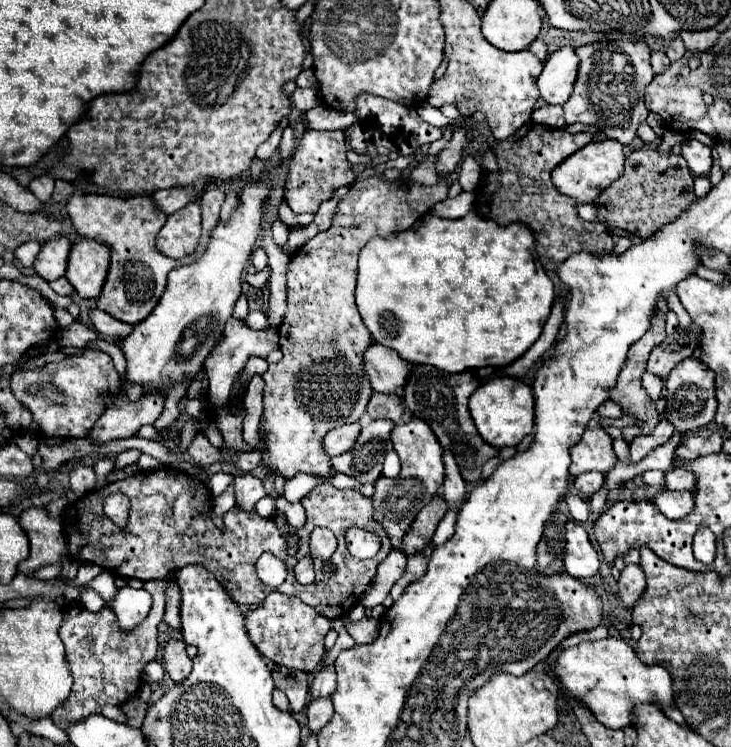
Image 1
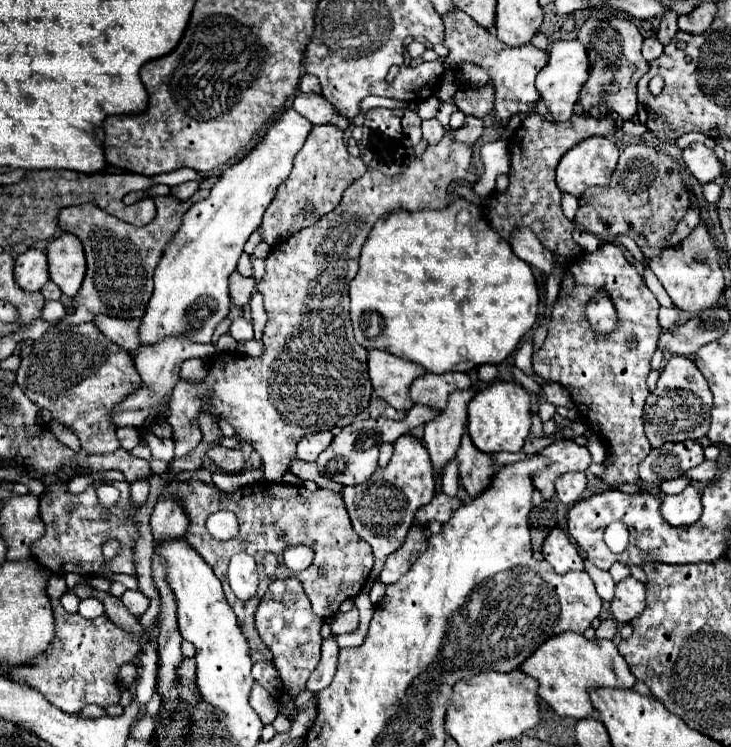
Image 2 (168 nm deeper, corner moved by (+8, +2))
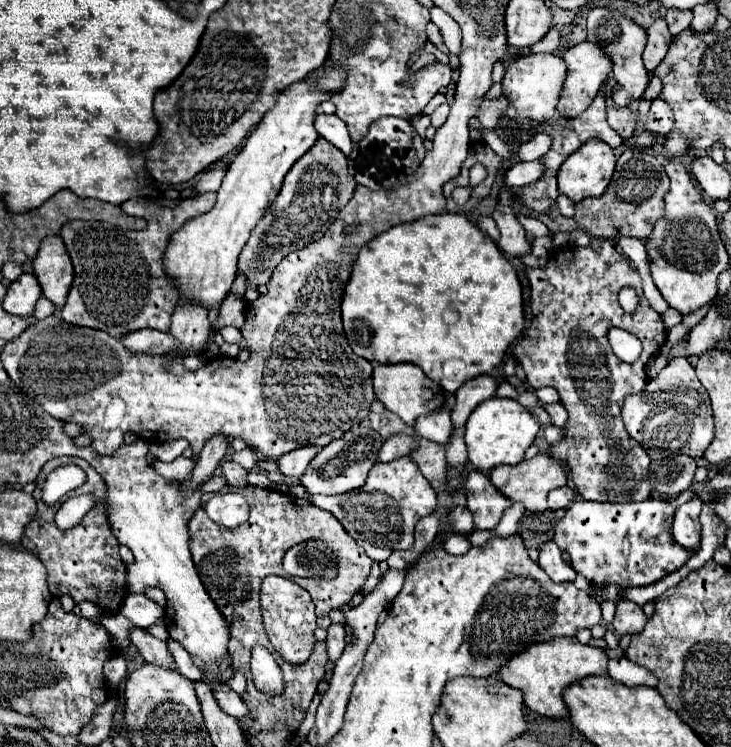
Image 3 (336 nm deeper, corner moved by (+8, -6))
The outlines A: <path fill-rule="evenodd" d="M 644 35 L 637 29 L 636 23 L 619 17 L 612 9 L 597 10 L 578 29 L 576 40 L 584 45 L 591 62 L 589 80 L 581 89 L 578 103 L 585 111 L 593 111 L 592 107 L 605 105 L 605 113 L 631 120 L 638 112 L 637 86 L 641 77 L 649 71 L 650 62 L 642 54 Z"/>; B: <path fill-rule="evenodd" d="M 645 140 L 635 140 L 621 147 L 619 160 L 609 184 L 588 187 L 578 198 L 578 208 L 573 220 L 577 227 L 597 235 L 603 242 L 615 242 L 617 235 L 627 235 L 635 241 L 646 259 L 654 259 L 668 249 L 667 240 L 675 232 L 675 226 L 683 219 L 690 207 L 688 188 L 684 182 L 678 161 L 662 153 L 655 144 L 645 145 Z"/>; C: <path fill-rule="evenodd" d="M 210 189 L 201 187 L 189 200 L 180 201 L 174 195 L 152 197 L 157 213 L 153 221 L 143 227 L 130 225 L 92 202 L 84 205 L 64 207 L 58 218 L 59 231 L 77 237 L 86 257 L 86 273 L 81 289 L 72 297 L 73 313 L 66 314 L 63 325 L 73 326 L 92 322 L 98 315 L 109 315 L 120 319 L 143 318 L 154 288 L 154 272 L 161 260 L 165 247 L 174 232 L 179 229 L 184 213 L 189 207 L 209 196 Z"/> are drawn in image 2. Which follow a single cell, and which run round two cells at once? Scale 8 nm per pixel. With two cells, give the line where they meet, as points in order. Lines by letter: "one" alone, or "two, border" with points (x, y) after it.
A: one
B: one
C: one

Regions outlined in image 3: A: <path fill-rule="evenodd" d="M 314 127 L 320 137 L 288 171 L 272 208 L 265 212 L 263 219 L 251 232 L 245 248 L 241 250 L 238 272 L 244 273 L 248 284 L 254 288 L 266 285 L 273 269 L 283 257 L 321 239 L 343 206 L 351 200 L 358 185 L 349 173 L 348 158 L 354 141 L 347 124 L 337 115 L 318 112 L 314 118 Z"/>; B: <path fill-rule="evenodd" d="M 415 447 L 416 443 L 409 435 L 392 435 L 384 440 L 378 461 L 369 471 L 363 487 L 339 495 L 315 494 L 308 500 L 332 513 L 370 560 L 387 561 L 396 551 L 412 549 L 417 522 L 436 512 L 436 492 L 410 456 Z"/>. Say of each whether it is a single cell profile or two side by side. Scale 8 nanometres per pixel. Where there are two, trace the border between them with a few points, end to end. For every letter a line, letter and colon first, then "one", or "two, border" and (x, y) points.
A: two, border (320, 137), (322, 136), (336, 146), (347, 158)
B: two, border (409, 455), (398, 456), (388, 462), (380, 462), (378, 459)

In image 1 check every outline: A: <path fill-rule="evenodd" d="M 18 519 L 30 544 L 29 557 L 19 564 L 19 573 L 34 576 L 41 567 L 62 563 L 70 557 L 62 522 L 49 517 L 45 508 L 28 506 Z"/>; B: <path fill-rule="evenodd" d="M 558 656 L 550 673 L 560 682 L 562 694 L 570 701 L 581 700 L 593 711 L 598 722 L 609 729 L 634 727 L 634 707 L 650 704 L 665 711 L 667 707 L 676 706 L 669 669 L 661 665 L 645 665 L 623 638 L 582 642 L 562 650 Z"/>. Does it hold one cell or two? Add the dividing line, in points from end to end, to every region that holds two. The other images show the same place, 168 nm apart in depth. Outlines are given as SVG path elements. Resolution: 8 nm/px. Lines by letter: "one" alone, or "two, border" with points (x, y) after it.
A: one
B: one

